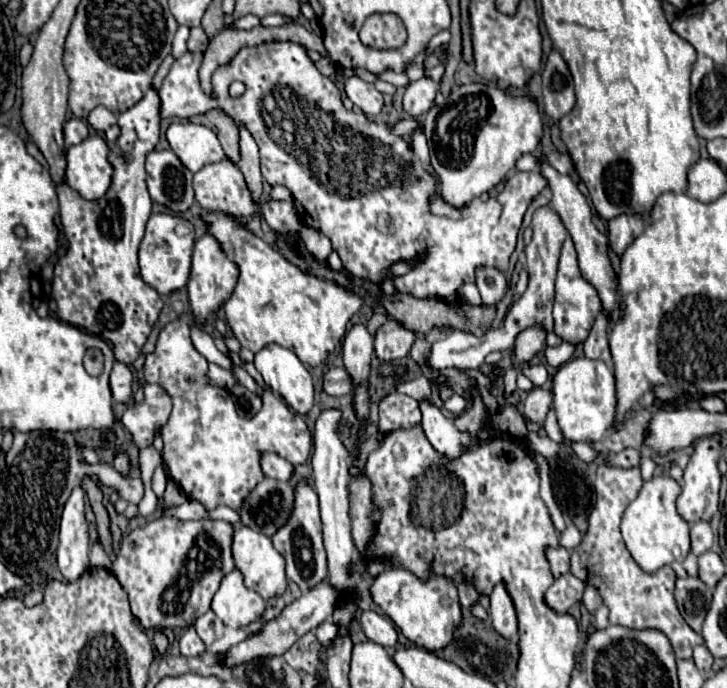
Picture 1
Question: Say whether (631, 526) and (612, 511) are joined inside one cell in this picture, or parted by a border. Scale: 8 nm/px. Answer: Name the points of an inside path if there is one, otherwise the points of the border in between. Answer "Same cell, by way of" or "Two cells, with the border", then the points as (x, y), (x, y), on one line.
Two cells, with the border (644, 482), (639, 495), (627, 506), (623, 514), (620, 531), (633, 560), (645, 572), (652, 574), (663, 566), (671, 565)

